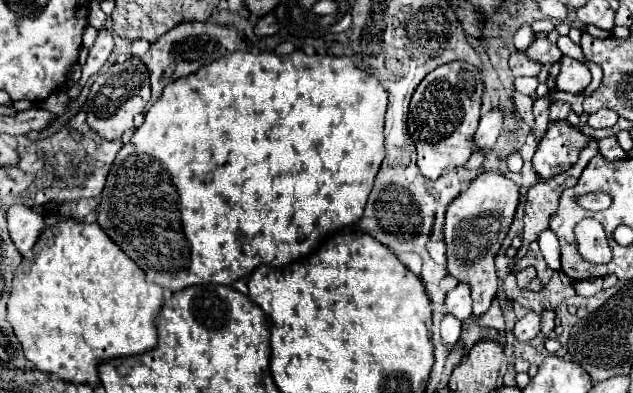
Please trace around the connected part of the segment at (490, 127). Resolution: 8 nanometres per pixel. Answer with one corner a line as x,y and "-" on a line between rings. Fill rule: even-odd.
492,109
484,117
480,117
480,125
478,125
476,133
474,133
474,145
478,149
488,151
496,143
498,135
502,131
502,119
504,117
502,117
502,113
498,109

